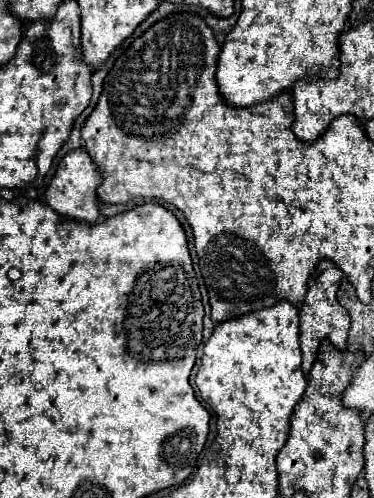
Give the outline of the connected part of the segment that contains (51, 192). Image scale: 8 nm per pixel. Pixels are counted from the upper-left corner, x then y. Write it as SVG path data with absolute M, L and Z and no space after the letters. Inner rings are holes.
M82 148L72 150L58 162L56 174L46 190L46 202L62 216L72 216L72 218L78 218L82 222L94 224L100 218L98 196L96 196L96 188L100 186L100 180L102 180L102 174L96 168L94 160L88 156L88 152Z

